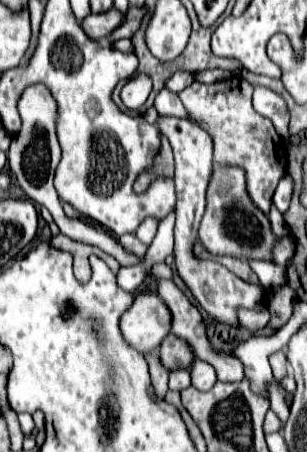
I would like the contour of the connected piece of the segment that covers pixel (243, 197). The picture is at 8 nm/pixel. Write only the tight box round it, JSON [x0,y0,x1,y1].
[199,166,277,262]

